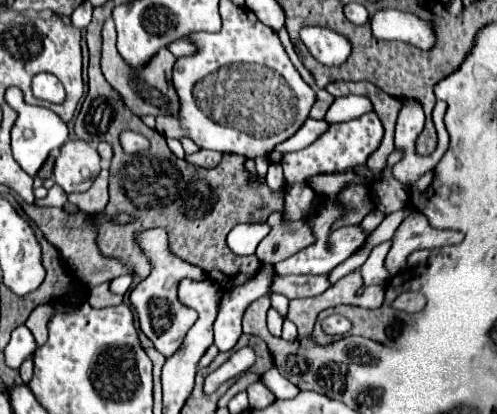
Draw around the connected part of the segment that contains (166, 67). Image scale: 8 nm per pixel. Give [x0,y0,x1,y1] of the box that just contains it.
[102,17,180,117]

